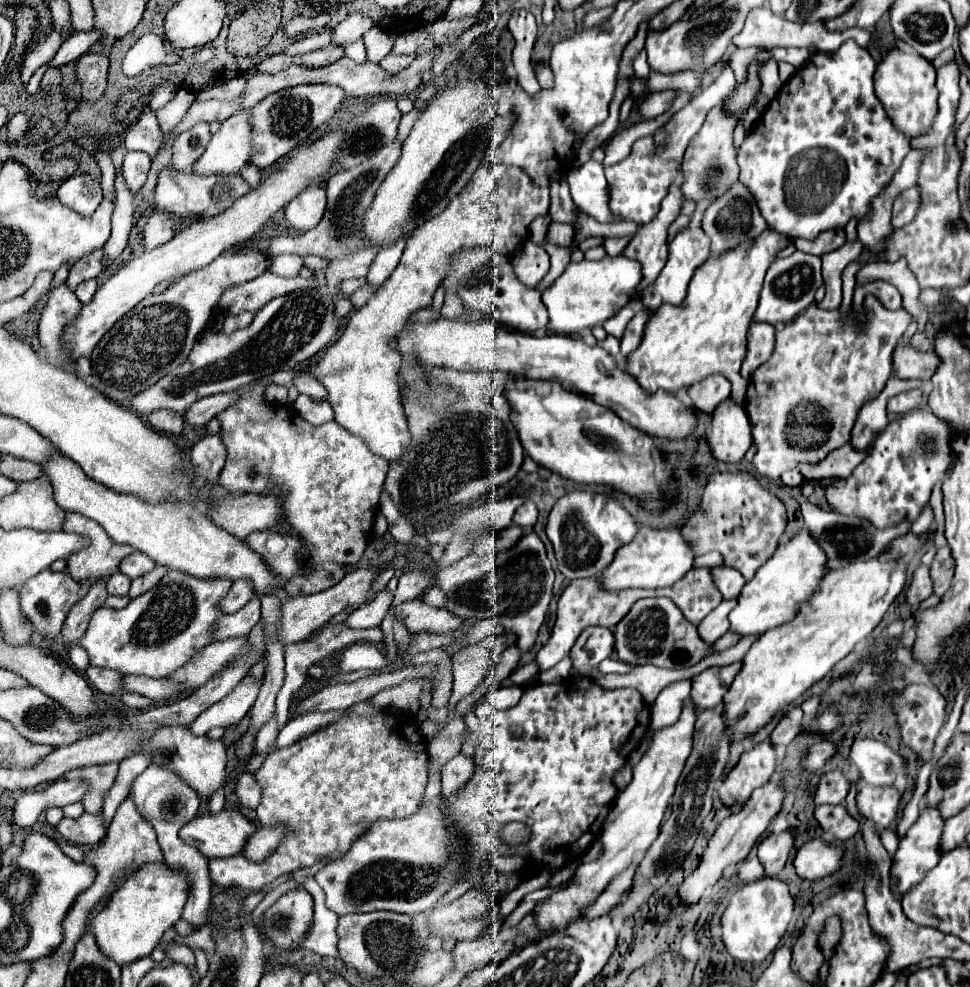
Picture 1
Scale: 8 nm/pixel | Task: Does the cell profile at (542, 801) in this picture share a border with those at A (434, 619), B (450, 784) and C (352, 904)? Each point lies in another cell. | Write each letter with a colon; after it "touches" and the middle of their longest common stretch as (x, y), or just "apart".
A: apart
B: touches (466, 783)
C: touches (451, 819)

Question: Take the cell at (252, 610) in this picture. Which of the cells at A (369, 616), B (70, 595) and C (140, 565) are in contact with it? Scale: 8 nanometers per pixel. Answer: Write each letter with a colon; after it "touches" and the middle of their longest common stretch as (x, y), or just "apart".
A: apart
B: apart
C: apart

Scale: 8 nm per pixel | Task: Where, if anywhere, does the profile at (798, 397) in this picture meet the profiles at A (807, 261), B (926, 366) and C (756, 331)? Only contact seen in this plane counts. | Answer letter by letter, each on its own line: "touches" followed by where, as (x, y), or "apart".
A: touches (803, 311)
B: touches (892, 359)
C: touches (767, 358)

